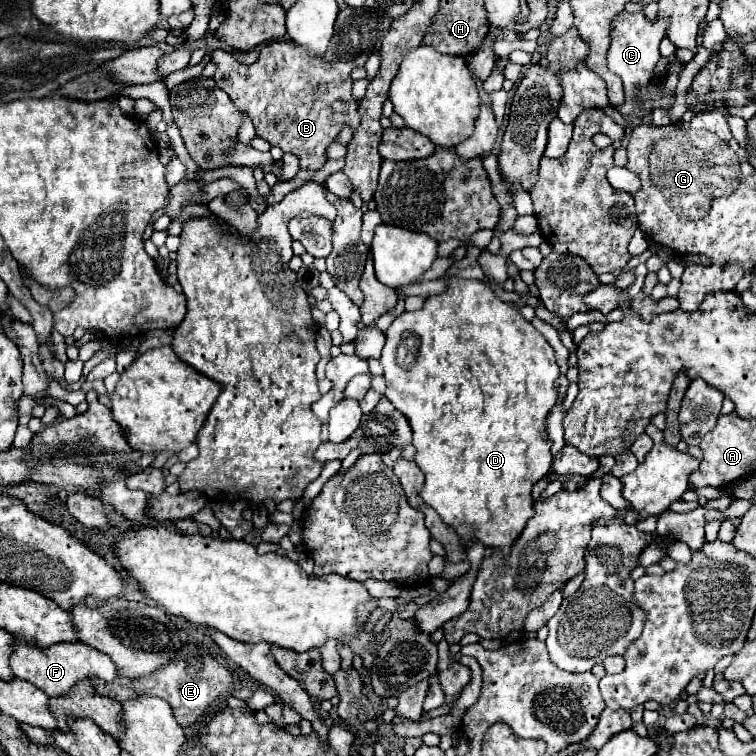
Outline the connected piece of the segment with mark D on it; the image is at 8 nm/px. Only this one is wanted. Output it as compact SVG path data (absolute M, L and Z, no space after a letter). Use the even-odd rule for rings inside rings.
M450 277L448 279L448 289L442 295L428 295L420 311L404 311L402 315L398 315L394 319L394 323L386 331L386 345L382 349L380 363L384 367L384 379L386 379L384 397L390 399L390 403L394 403L394 407L400 413L406 415L406 419L412 427L412 435L414 435L412 445L416 447L414 463L426 475L426 483L420 489L420 497L430 507L436 507L436 511L444 519L444 523L452 525L458 531L458 535L462 537L464 547L468 547L470 539L476 539L476 541L482 539L484 545L498 547L498 549L504 551L504 555L510 553L510 545L520 535L526 521L534 515L532 485L538 479L546 477L550 467L552 467L552 455L550 455L552 441L544 431L544 417L556 405L554 381L560 375L560 367L556 363L556 355L554 355L554 349L550 347L550 343L544 339L544 335L540 331L534 329L534 325L528 319L522 317L520 307L516 303L502 301L492 291L490 285L486 285L482 281L476 281L476 279L462 279L462 277L454 279L454 277Z

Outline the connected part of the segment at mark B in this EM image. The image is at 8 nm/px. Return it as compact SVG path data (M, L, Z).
M346 7L338 13L338 23L334 31L334 39L326 55L316 57L306 53L306 49L298 47L294 41L272 41L262 47L260 57L252 65L238 63L236 57L228 51L216 49L212 51L210 61L216 65L214 83L228 93L228 97L236 103L240 111L246 111L256 127L256 135L266 139L270 145L280 147L284 153L294 153L300 159L302 169L320 169L326 161L326 147L336 139L336 135L348 125L352 131L358 129L358 99L352 97L352 77L350 71L358 65L364 65L370 53L378 51L382 45L384 33L390 29L390 19L376 9L352 9Z

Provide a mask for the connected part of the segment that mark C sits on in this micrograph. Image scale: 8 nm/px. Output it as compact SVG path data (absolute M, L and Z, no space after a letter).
M622 11L618 17L610 23L610 49L608 49L608 69L616 73L626 91L626 103L620 109L622 115L632 119L648 119L648 115L654 109L654 91L646 89L654 77L654 67L660 59L658 45L666 35L666 19L648 19L642 11L628 13Z

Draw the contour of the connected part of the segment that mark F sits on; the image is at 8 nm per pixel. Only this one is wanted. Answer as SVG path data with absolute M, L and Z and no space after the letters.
M14 639L14 653L10 657L10 667L18 679L26 679L26 681L34 683L50 697L68 695L82 679L102 679L102 681L110 683L118 677L112 659L82 641L58 643L48 649L38 649L26 641Z

